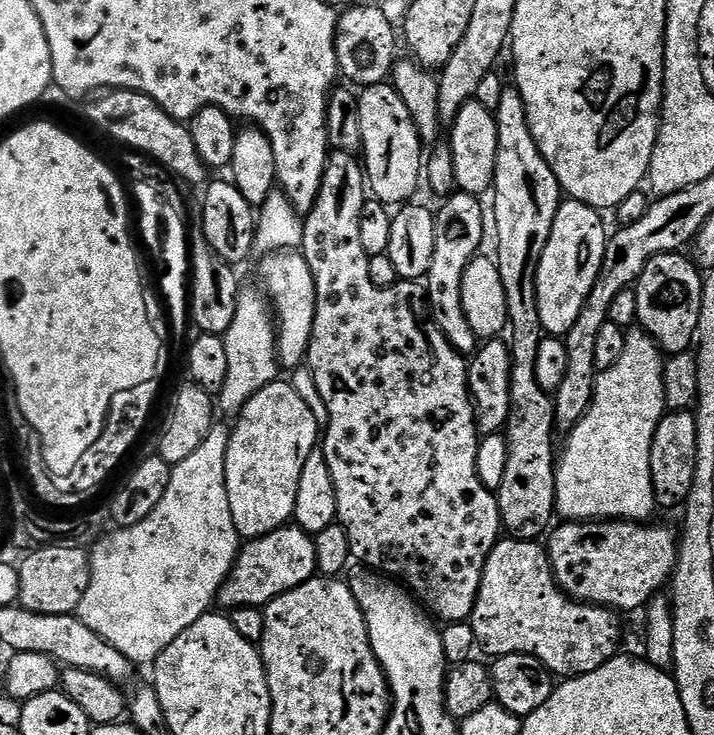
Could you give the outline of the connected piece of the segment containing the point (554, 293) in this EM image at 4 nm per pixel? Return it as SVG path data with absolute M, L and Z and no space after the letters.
M568 198L561 203L558 214L554 218L554 226L550 230L550 242L546 242L546 250L542 250L536 275L538 318L542 318L542 326L549 337L567 336L570 326L574 326L574 321L578 319L578 314L582 314L582 306L598 278L609 237L609 233L604 232L604 220L600 216L603 215L589 204Z

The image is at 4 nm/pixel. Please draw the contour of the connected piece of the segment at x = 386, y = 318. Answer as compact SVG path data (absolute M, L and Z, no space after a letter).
M332 152L326 162L326 170L322 174L322 186L318 190L318 198L311 210L303 217L302 255L306 258L310 266L310 274L314 274L316 283L314 330L310 334L306 367L314 374L318 394L322 394L322 402L326 402L329 415L328 427L322 432L322 451L326 458L326 466L330 466L330 478L334 478L336 518L350 538L352 560L357 565L371 568L373 572L403 582L410 589L413 597L429 613L434 614L437 621L444 620L443 622L448 624L459 624L471 617L474 602L478 598L478 590L482 586L486 558L490 558L490 550L494 550L497 540L502 536L500 507L496 501L497 493L476 477L481 437L476 431L476 409L472 407L472 396L468 392L468 360L452 349L442 330L438 330L438 326L432 321L423 283L416 282L411 286L394 288L376 288L374 282L370 282L368 265L370 258L362 250L362 237L358 230L358 222L362 222L362 206L365 199L366 177L361 161L351 152Z

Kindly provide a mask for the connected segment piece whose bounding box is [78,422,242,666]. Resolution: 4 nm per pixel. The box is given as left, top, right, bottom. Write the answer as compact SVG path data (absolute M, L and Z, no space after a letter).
M220 422L213 423L210 434L206 434L202 446L198 446L198 450L194 450L194 454L190 454L190 458L186 458L186 462L173 467L170 486L166 486L166 494L162 494L162 502L158 502L158 506L154 506L150 518L138 522L138 526L109 531L101 536L90 549L92 573L90 574L90 586L86 586L86 594L82 594L82 602L78 609L80 620L86 622L86 626L90 626L90 630L94 630L94 634L106 638L106 642L110 642L110 646L114 646L114 650L122 650L122 654L126 654L126 658L130 658L137 666L151 665L162 654L162 650L166 650L166 646L170 646L170 642L174 642L174 638L178 638L178 634L182 634L182 630L194 626L194 622L198 622L198 618L209 615L211 608L208 607L217 603L220 588L224 585L225 578L231 574L232 567L236 565L236 556L241 550L242 541L234 526L234 518L230 514L230 498L226 494L226 450L231 437L229 425L226 426Z

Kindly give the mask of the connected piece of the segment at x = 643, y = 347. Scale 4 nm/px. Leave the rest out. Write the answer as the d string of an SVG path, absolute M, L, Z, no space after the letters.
M632 330L628 332L626 346L618 357L618 362L610 366L610 370L599 373L596 377L596 389L592 395L592 405L586 410L584 417L579 420L567 433L568 441L558 456L556 465L556 510L565 521L568 522L599 522L602 520L631 520L633 522L648 522L653 519L652 511L657 511L656 495L654 494L654 482L650 474L650 450L654 442L654 434L658 430L658 422L666 414L664 402L664 387L662 386L662 374L664 373L665 357L662 355L658 345L648 337L643 330Z

